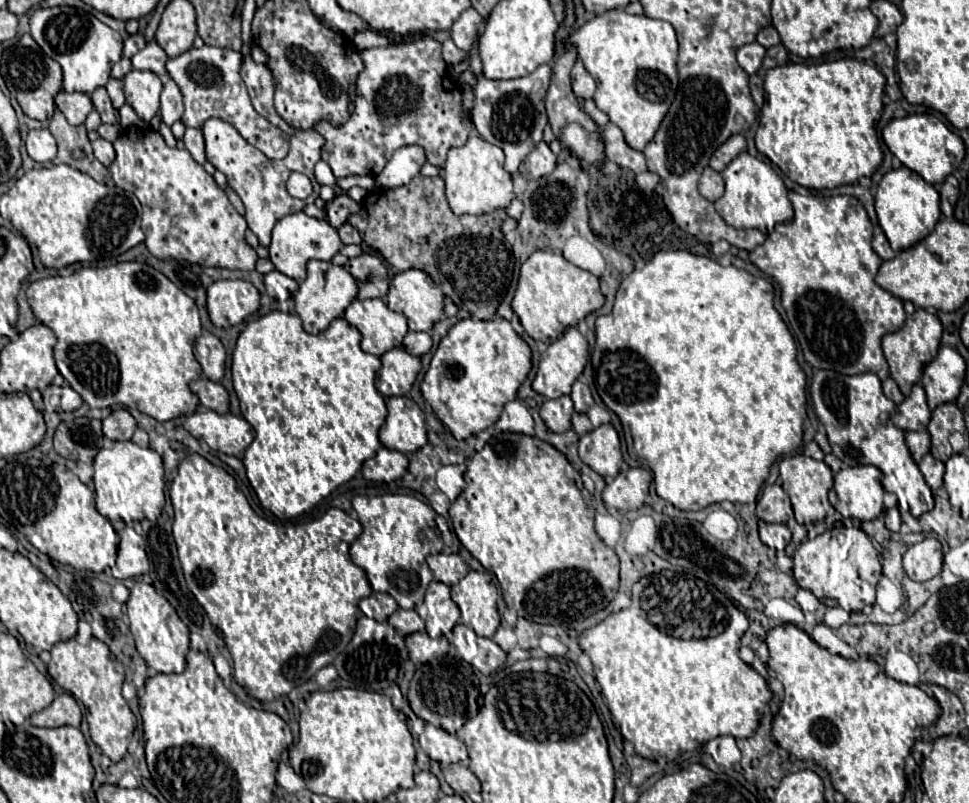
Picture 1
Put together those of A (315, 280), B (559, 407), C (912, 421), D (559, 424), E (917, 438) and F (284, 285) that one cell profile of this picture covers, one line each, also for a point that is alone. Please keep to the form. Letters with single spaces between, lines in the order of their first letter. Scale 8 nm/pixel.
A
B D
C
E
F

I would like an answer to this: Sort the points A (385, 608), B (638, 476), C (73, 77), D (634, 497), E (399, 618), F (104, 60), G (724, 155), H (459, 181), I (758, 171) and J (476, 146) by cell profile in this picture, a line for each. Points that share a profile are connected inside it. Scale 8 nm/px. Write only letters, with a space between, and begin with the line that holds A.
A
B D
C F
E
G
H J
I

